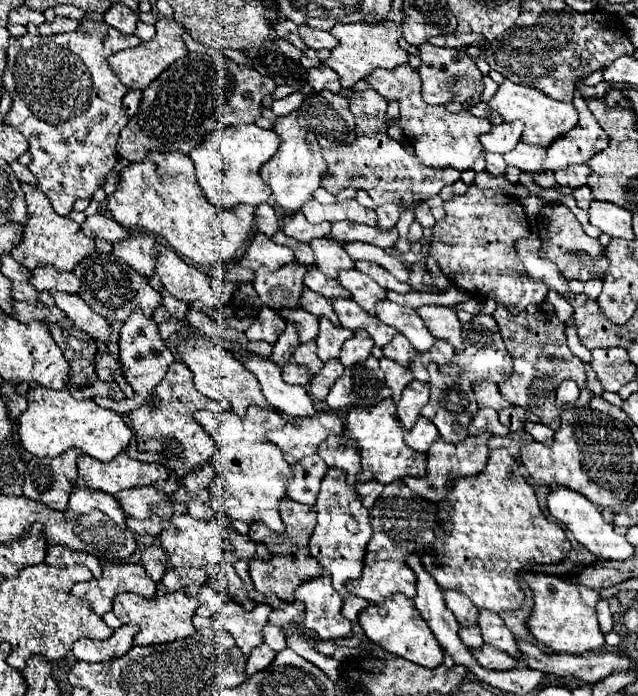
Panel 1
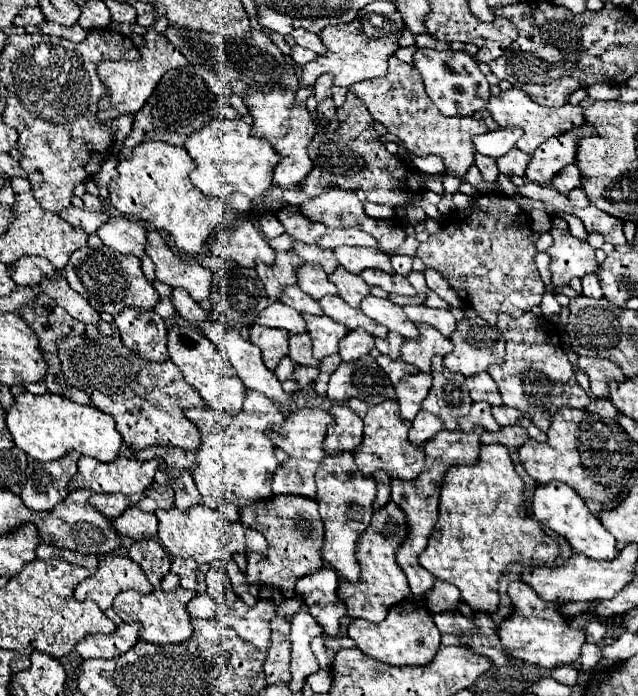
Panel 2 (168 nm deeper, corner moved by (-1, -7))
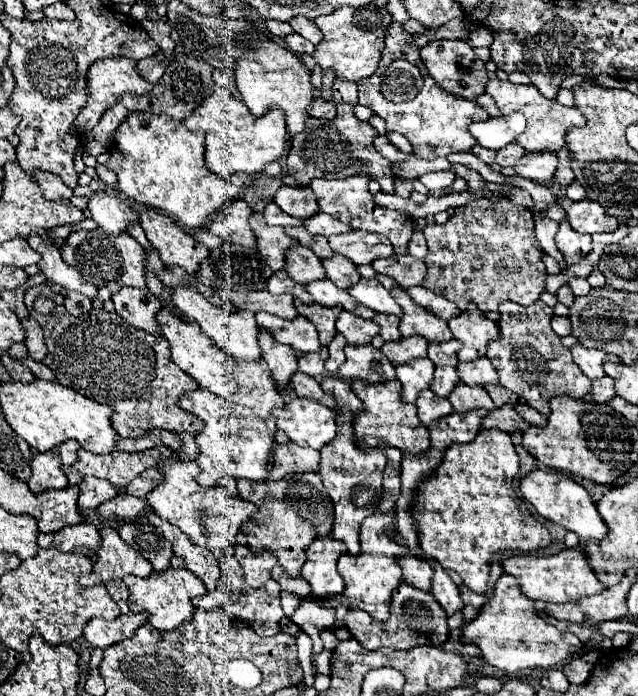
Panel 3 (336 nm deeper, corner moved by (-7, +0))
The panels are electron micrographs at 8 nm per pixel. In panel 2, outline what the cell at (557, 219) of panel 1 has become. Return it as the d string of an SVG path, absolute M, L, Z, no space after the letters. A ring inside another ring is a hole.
M551 226L549 234L553 236L553 246L547 250L547 254L551 256L549 270L555 286L565 286L575 276L581 278L599 270L595 248L589 246L589 242L571 236L567 228Z

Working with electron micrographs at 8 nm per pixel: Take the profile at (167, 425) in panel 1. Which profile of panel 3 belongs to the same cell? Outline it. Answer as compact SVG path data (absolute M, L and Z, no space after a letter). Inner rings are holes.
M47 283L31 287L25 293L25 305L45 335L47 355L43 363L55 373L61 385L109 405L113 409L111 427L119 437L137 437L149 429L167 429L173 433L199 433L203 429L199 417L177 405L177 399L197 389L199 383L171 361L167 339L127 325L115 311L109 313L93 307L89 313L75 317L65 309L63 301L65 297L55 293ZM37 295L49 295L55 301L53 315L45 317L33 309Z

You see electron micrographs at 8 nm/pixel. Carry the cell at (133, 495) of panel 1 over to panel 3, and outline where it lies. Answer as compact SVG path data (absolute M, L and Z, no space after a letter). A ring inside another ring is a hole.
M85 477L79 483L79 499L77 505L83 509L97 509L101 503L113 499L117 495L115 485L97 477Z

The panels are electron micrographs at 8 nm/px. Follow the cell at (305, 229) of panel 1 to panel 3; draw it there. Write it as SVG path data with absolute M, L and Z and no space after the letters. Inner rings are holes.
M283 185L275 193L275 203L291 217L305 221L319 211L315 195L309 185Z

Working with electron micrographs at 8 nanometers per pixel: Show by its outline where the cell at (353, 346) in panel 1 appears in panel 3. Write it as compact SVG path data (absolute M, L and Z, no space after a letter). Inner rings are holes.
M341 311L341 317L337 319L337 331L345 335L347 343L363 345L363 343L371 343L371 339L379 333L379 325L371 319L363 319L353 313Z

